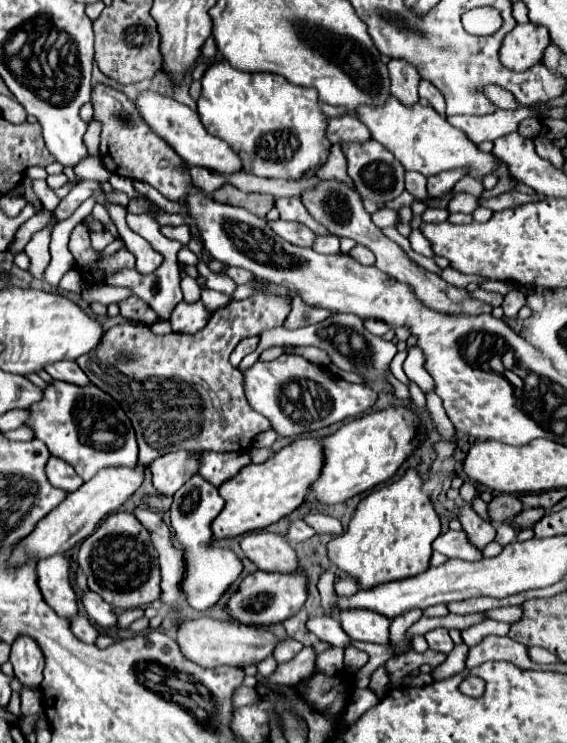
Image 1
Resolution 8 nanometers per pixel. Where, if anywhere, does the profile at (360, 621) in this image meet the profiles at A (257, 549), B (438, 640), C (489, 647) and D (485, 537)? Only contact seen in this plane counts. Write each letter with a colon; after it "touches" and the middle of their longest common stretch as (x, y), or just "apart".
A: apart
B: apart
C: apart
D: apart

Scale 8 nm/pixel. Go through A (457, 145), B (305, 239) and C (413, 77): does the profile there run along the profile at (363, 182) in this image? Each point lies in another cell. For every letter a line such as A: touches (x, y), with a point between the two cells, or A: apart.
A: touches (390, 151)
B: apart
C: apart

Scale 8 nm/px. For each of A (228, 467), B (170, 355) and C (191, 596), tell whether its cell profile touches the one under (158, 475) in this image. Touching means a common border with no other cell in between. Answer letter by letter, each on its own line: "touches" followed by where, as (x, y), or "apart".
A: touches (199, 462)
B: touches (174, 450)
C: touches (183, 484)

